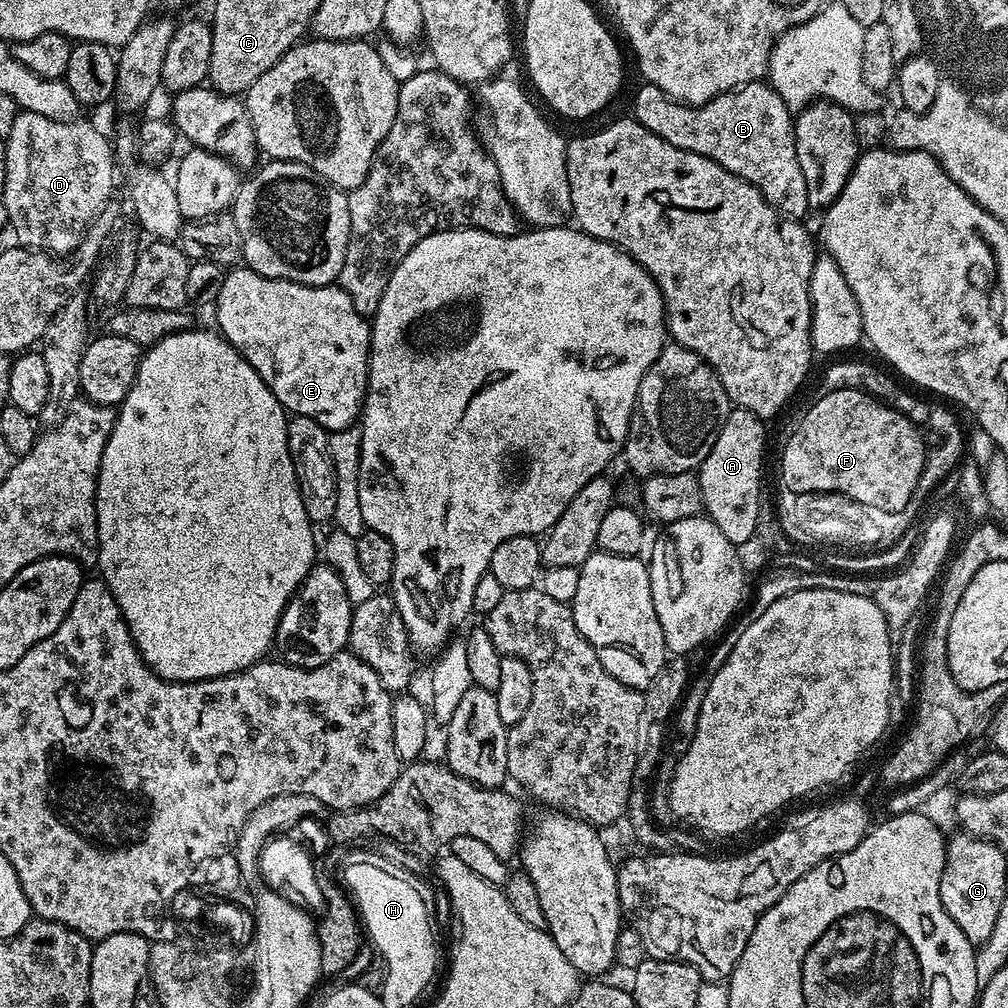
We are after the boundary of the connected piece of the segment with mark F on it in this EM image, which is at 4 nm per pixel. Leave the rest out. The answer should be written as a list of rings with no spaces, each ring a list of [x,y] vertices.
[[[858,388],[824,392],[821,397],[801,418],[796,433],[789,438],[784,448],[784,457],[780,460],[780,476],[785,486],[792,494],[840,493],[871,510],[903,513],[904,507],[912,503],[912,495],[924,469],[926,440],[921,429],[889,404]]]

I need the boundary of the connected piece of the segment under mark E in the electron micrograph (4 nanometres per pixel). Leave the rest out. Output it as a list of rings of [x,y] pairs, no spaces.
[[[236,266],[225,275],[222,290],[218,290],[214,311],[216,311],[217,324],[215,327],[218,329],[219,335],[223,336],[239,352],[242,359],[250,362],[250,366],[254,366],[254,370],[260,375],[262,382],[266,382],[266,386],[272,391],[276,401],[292,416],[314,418],[314,422],[327,428],[329,433],[337,432],[343,428],[351,428],[361,419],[364,402],[368,395],[368,350],[372,346],[372,329],[366,317],[358,314],[358,310],[354,310],[354,302],[350,302],[350,298],[340,287],[311,288],[289,280],[266,278],[247,266]]]

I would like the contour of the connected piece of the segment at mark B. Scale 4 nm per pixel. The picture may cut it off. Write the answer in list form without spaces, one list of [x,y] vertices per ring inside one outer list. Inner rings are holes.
[[[752,80],[699,106],[681,104],[653,84],[641,85],[636,92],[634,119],[643,128],[670,142],[670,146],[713,160],[730,174],[753,184],[781,216],[809,215],[806,178],[802,178],[796,153],[794,116],[771,84]]]

